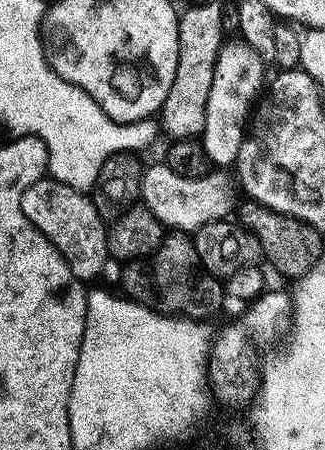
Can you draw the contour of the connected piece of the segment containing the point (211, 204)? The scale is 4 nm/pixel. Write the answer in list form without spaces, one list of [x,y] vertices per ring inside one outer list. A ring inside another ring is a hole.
[[[166,165],[148,166],[144,170],[141,199],[145,206],[163,222],[164,228],[188,233],[194,233],[198,227],[211,223],[215,219],[228,218],[237,207],[235,187],[225,176],[208,173],[194,179],[178,175]]]

